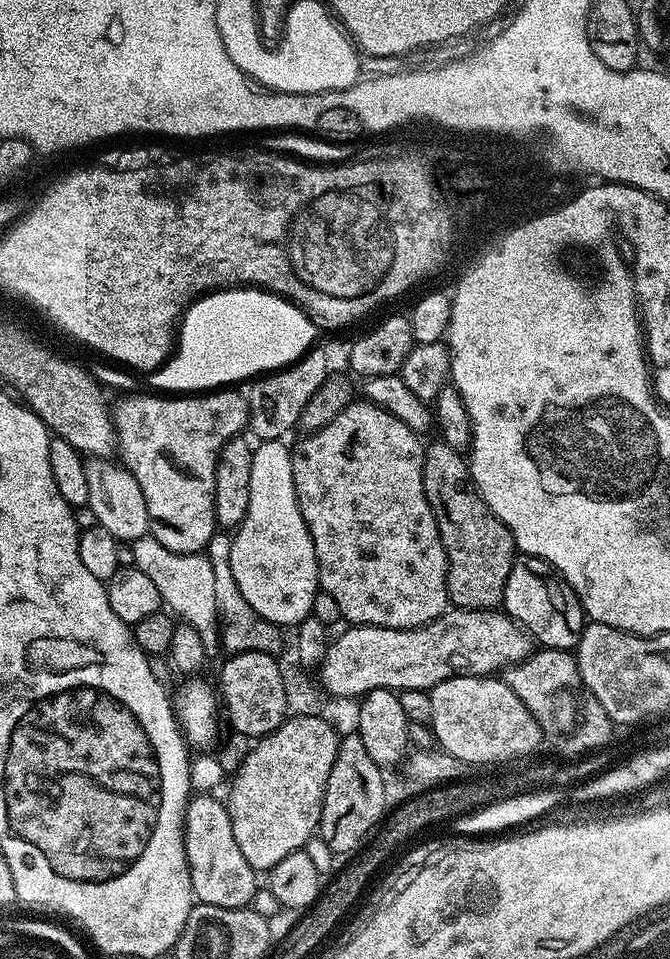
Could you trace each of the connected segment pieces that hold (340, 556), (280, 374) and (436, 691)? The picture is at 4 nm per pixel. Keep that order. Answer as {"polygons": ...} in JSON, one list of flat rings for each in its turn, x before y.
{"polygons":[[[353,402,334,418,326,427,316,432,307,433,291,449,293,462,294,490,297,494,297,506,301,510,302,518,309,528,310,538,313,540,314,550,317,554,317,568,320,571,319,587,334,602,338,602,341,617,349,625,367,626,369,628,421,628,438,618,449,607,448,598,448,559,446,550,442,546,442,538,438,534,438,526,434,514,430,510,430,502,424,493,422,482,422,466,424,465,425,445,420,444,421,437,412,431,406,422,402,422,394,414,384,408,379,408,371,402]],[[324,340,308,349,295,363,283,367,277,371,270,371,261,375,255,381,257,383,249,392,246,392,248,402,247,427,252,428,257,441,278,440,287,437,287,432,294,429,300,423,302,406,310,402,310,394,326,382,326,378,336,372,347,373,349,371,351,343,344,340]],[[455,676,438,682,430,690,435,743,454,758,470,766,504,764,528,756,542,744,540,727,522,706,522,698,503,679,492,676]]]}

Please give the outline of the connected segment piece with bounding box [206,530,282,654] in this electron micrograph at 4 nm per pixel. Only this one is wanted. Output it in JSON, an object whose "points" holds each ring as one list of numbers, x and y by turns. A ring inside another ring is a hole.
{"points":[[217,531,208,543,206,555,214,568,215,593,217,595,217,614,219,616,220,643,228,654,238,652,271,652,279,653,281,629,266,618,254,612,246,602,238,586,235,584,233,571,230,570,230,548,232,536,227,531]]}

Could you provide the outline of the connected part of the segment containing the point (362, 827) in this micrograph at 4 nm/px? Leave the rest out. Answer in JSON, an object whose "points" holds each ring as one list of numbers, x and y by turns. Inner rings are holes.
{"points":[[355,730,349,732,349,736,340,736,334,766,326,782,318,829,319,839,324,839,332,852,355,853,365,843,363,840,368,835,373,835,374,829,385,819,390,808,388,788,384,785,383,774,380,773,383,772,381,765,376,764,374,758,370,758,360,733]]}

